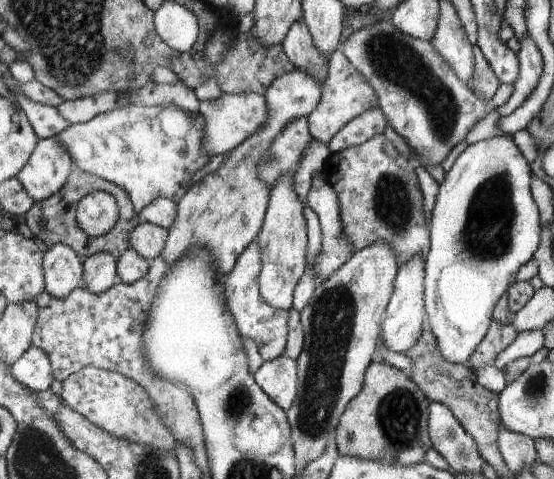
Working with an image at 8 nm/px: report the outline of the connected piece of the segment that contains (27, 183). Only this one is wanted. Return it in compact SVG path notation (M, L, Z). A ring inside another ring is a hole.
M57 138L39 139L17 178L35 202L42 201L64 187L74 168L70 153Z

